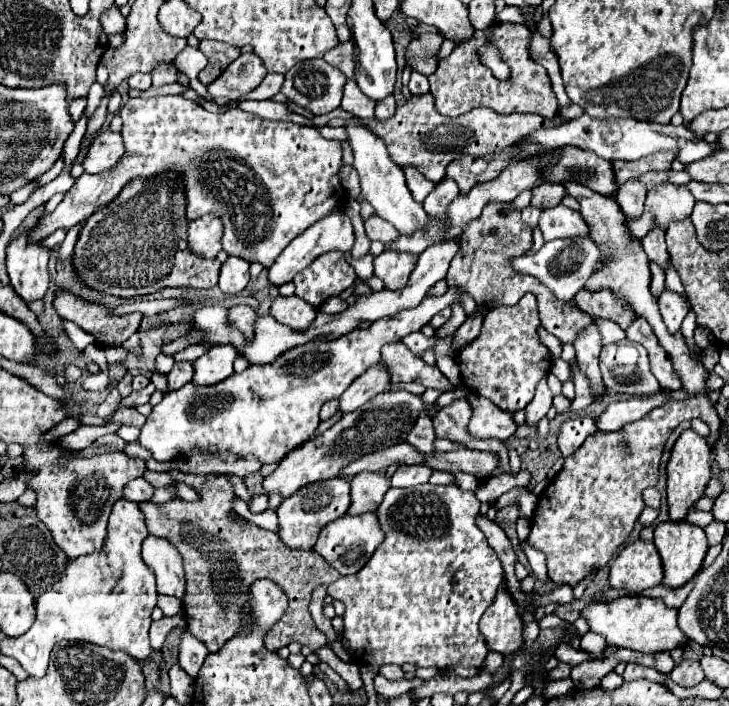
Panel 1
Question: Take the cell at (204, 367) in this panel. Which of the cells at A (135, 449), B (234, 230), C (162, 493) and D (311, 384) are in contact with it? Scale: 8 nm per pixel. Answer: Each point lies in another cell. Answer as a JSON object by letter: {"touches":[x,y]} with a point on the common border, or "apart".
{"A":"apart","B":"apart","C":"apart","D":{"touches":[212,383]}}

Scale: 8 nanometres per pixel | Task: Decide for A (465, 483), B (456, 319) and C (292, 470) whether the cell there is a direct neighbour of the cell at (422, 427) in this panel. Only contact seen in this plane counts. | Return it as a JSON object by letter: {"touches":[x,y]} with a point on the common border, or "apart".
{"A":"apart","B":"apart","C":{"touches":[417,418]}}

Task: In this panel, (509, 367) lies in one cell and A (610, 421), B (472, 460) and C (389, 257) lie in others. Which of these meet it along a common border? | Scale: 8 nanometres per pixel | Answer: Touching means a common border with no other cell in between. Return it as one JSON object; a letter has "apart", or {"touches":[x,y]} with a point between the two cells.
{"A":"apart","B":"apart","C":"apart"}

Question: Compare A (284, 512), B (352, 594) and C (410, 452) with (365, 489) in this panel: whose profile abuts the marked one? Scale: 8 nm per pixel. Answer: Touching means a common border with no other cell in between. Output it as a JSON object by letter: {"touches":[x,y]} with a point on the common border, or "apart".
{"A":{"touches":[349,495]},"B":{"touches":[382,499]},"C":{"touches":[367,470]}}

